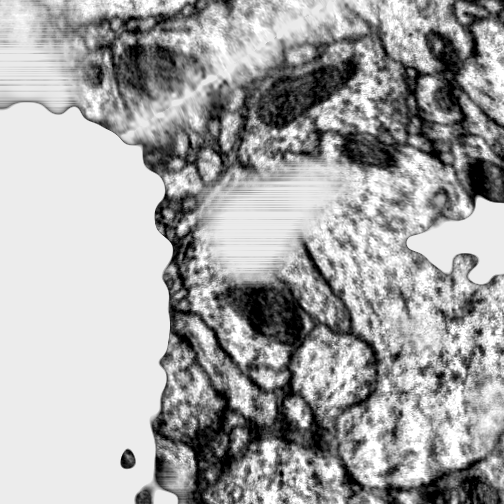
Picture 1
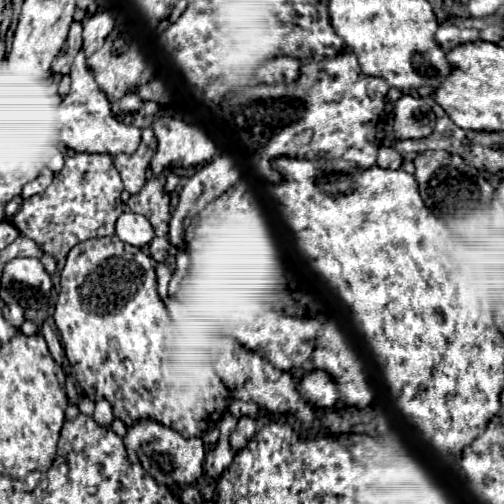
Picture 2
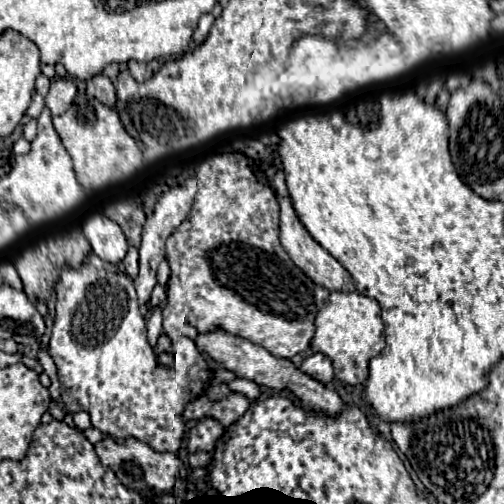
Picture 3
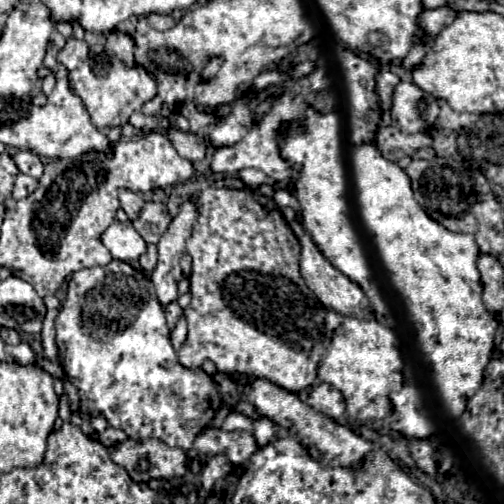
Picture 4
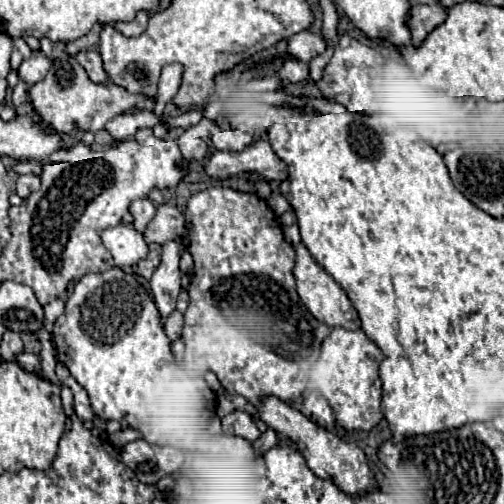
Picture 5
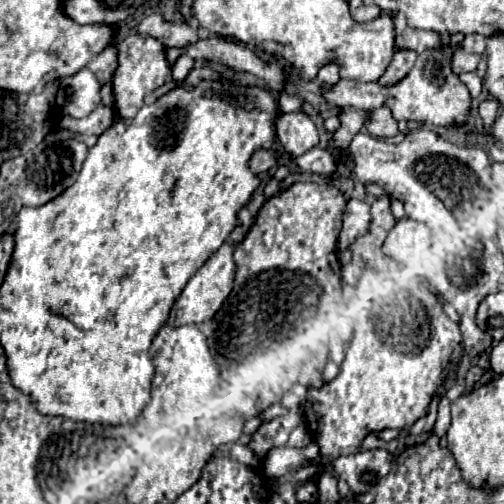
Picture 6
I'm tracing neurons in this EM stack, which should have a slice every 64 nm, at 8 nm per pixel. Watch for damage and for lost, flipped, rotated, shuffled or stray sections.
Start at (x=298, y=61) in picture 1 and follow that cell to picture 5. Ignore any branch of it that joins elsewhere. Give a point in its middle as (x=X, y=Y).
(x=305, y=45)

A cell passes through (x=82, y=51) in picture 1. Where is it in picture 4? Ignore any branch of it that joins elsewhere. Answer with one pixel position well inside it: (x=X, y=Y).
(x=75, y=54)

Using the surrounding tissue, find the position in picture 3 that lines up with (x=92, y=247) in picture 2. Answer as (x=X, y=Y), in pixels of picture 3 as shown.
(x=74, y=270)

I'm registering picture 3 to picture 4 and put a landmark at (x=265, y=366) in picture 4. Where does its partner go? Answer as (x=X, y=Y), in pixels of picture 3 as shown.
(x=253, y=337)

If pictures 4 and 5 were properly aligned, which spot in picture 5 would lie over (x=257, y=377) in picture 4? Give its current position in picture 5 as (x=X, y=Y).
(x=253, y=383)

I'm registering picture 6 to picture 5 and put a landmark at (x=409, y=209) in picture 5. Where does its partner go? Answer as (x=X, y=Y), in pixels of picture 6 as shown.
(x=120, y=204)

